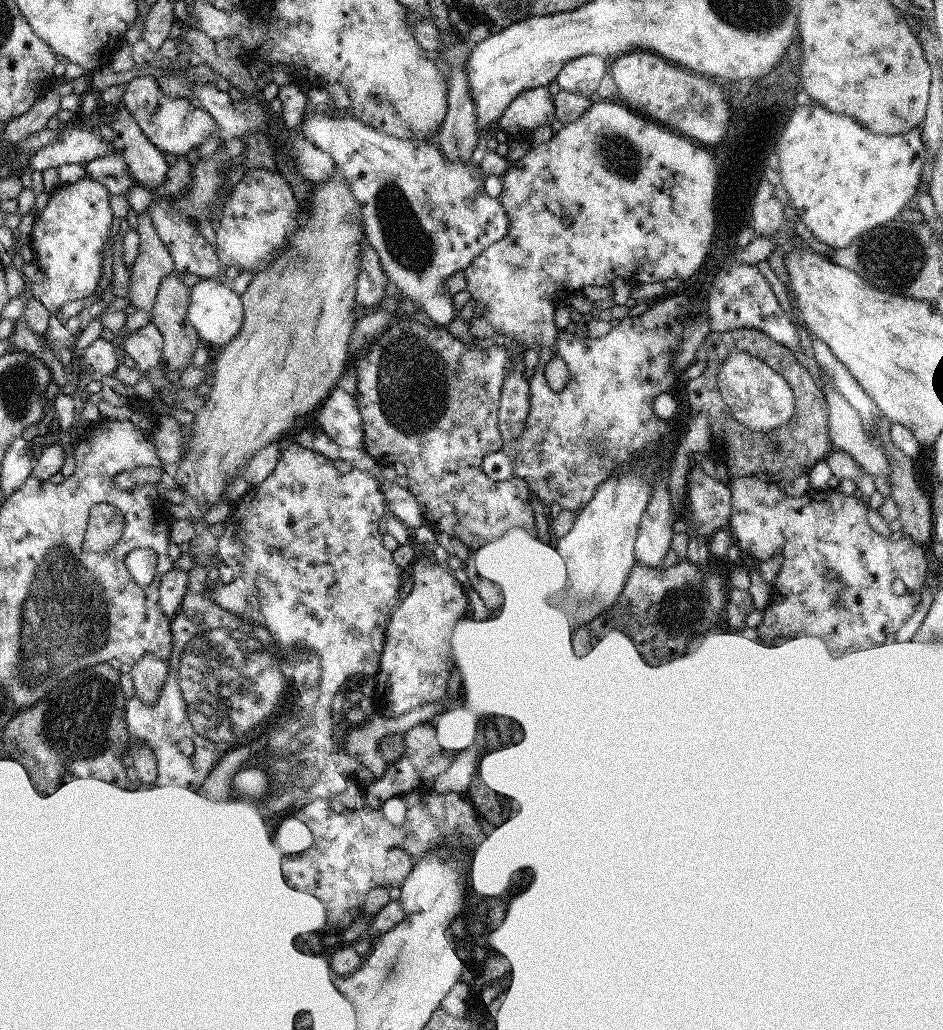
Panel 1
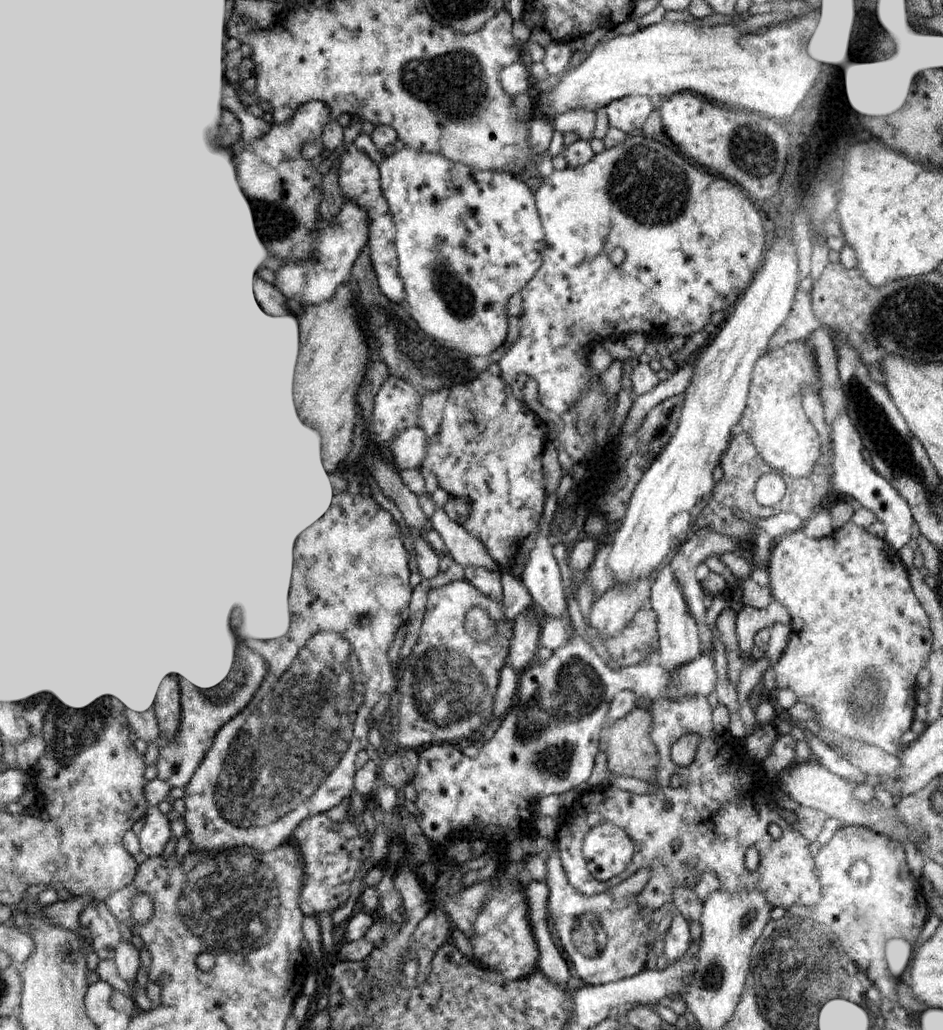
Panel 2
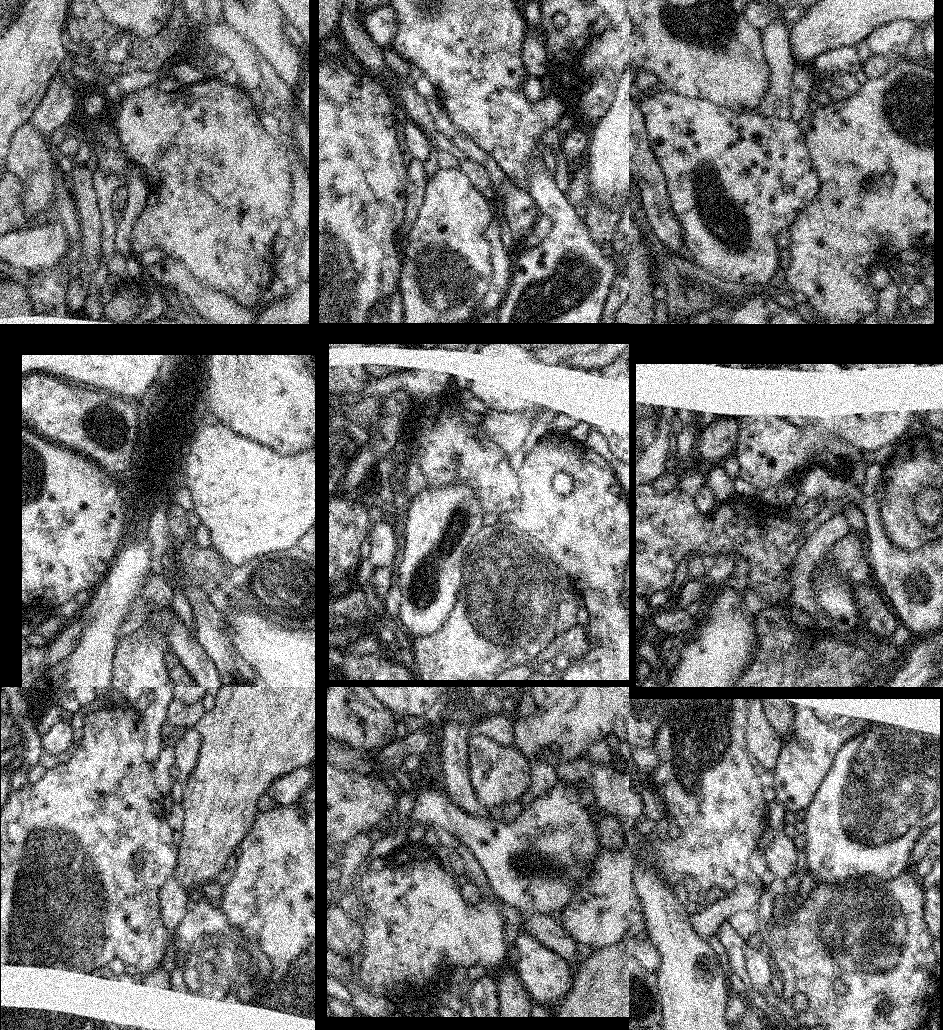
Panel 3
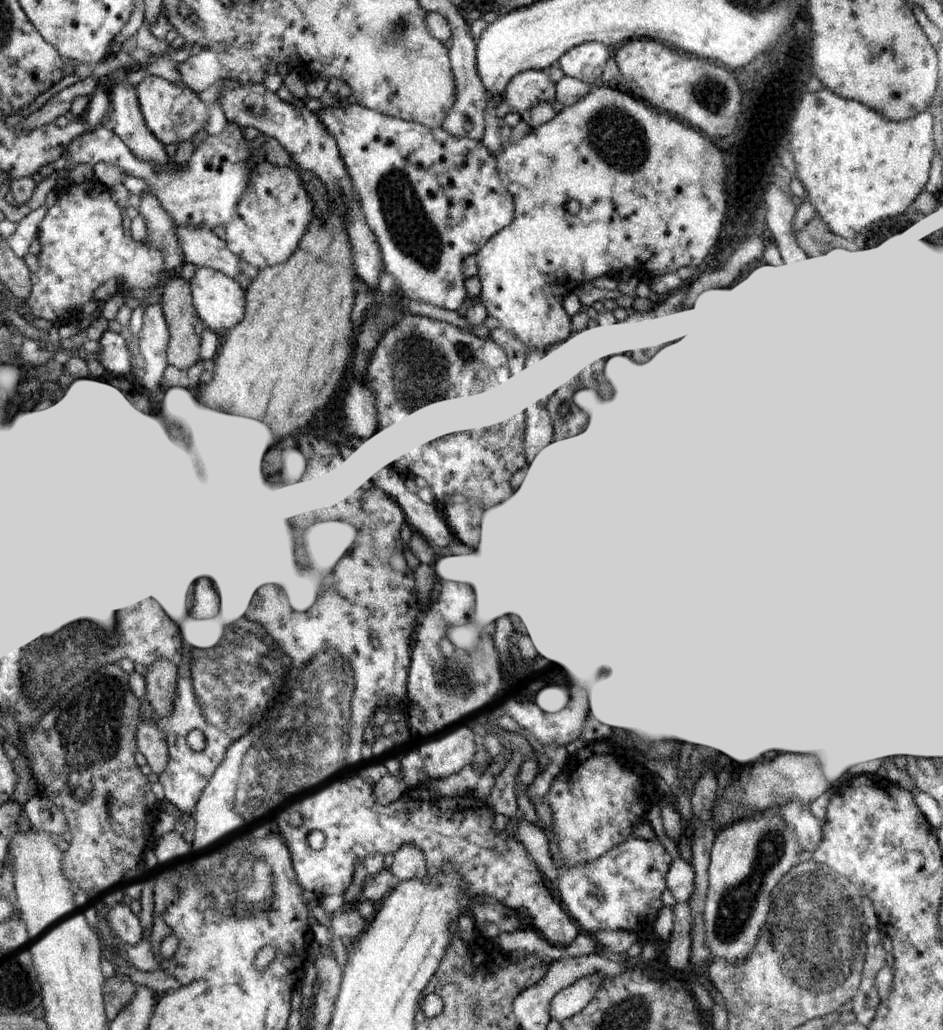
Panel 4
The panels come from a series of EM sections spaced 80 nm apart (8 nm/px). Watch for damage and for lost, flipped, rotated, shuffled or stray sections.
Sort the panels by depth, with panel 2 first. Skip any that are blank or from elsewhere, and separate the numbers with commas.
2, 3, 4, 1

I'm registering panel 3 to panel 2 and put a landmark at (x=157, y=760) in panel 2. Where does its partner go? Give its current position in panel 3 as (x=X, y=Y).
(x=779, y=778)

